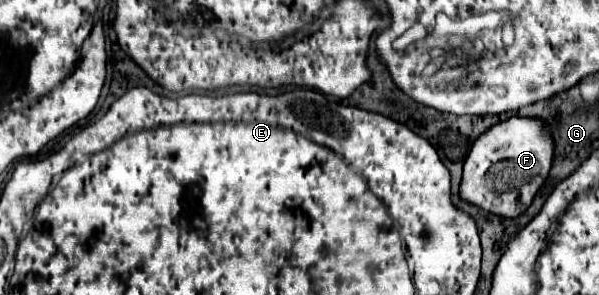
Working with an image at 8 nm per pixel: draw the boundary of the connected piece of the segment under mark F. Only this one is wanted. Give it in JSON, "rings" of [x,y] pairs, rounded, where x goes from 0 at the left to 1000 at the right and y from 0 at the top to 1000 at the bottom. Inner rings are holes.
{"rings":[[[853,397],[836,410],[790,485],[773,559],[770,668],[810,715],[840,736],[863,736],[886,695],[896,641],[913,607],[920,532],[920,451],[900,403]],[[813,580],[820,580],[820,593],[813,593]]]}

